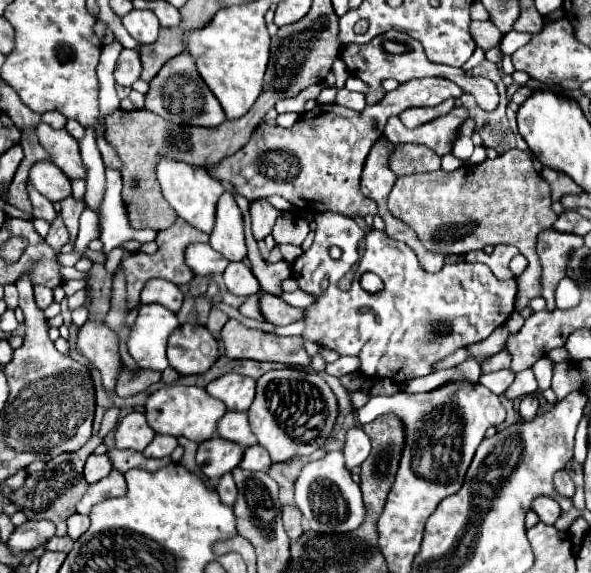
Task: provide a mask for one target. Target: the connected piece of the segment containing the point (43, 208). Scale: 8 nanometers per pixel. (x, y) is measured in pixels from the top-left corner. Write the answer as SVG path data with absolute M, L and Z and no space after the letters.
M28 183L28 195L30 195L30 201L32 201L32 207L34 207L34 217L42 217L46 219L48 223L56 217L56 211L52 207L52 203L48 199L44 199L44 195L40 195L32 183Z

